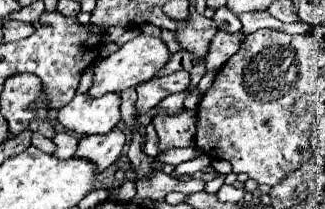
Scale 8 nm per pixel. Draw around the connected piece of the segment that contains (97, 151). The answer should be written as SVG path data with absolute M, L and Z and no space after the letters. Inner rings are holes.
M114 127L114 131L108 131L106 135L86 135L78 143L76 157L90 159L92 163L96 163L100 173L120 157L124 143L126 137L120 127Z

